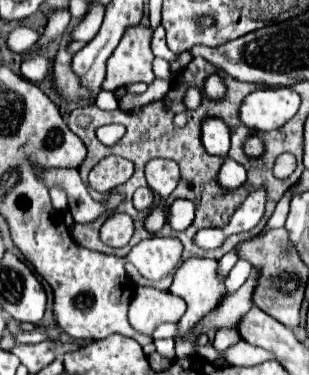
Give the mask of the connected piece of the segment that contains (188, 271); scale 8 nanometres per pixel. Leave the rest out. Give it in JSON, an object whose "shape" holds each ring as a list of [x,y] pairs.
{"shape":[[[188,258],[180,264],[180,268],[174,274],[174,282],[170,286],[170,292],[174,296],[180,296],[182,300],[186,300],[188,310],[182,316],[182,320],[177,324],[177,336],[184,336],[190,332],[190,328],[194,328],[210,310],[214,310],[218,306],[218,302],[224,298],[226,294],[226,286],[224,280],[218,276],[218,262],[216,260],[208,260],[208,258]]]}

